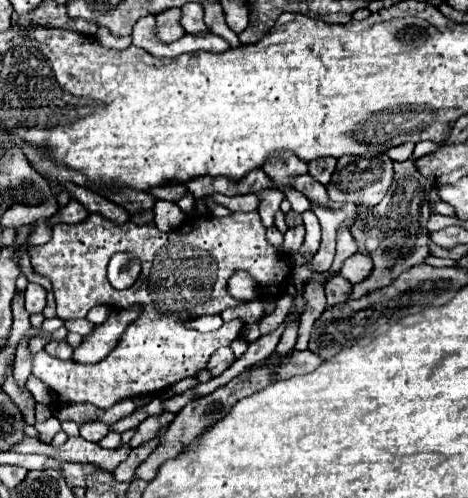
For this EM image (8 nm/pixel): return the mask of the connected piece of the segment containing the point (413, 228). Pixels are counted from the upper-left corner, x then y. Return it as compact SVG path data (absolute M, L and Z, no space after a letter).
M413 159L401 161L401 163L395 161L393 167L395 167L395 177L389 187L389 193L383 197L379 205L359 213L351 227L351 233L359 245L359 251L367 253L373 259L373 271L365 281L353 285L347 301L391 285L403 271L409 271L413 265L423 263L431 255L427 219L431 215L429 193L433 191L433 187L419 173Z

